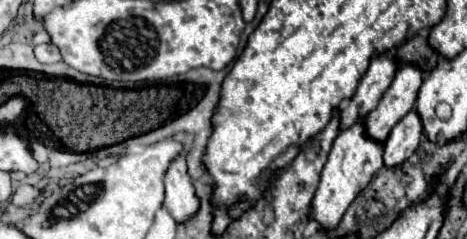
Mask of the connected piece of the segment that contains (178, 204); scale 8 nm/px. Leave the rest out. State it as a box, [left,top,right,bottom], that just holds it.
[164,155,200,223]

